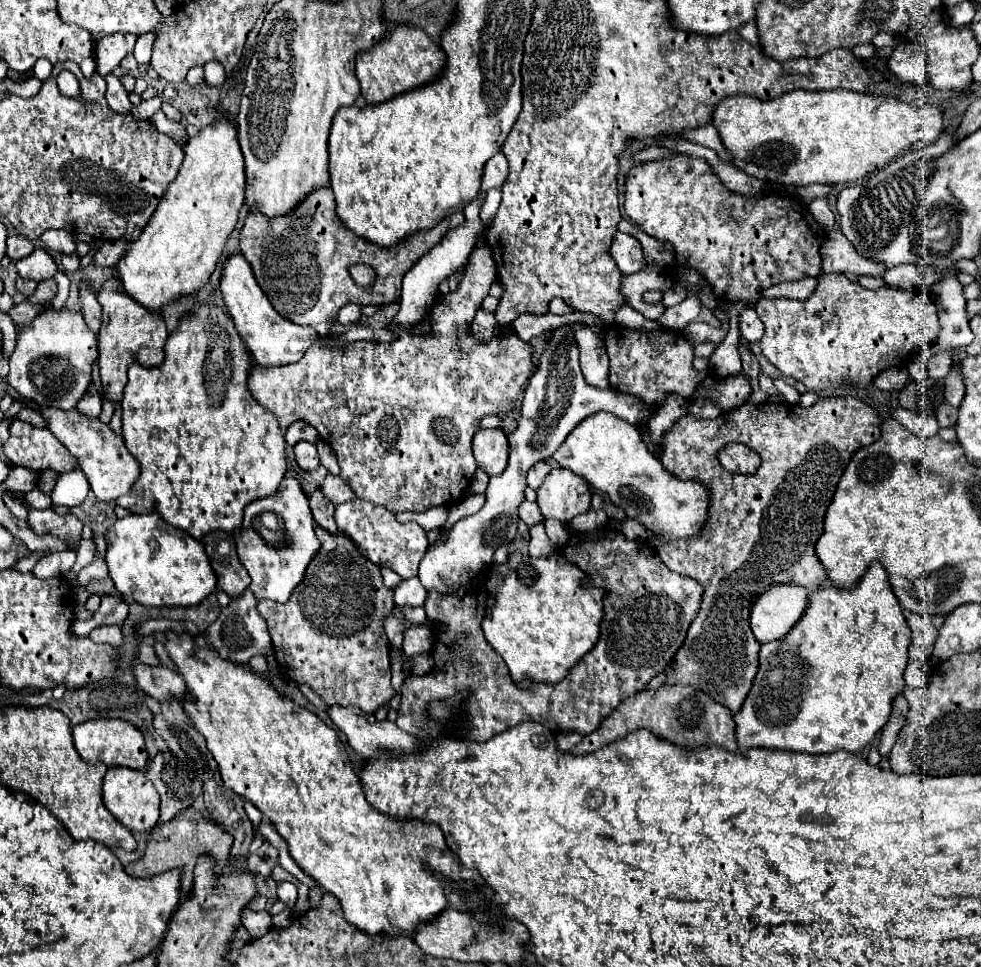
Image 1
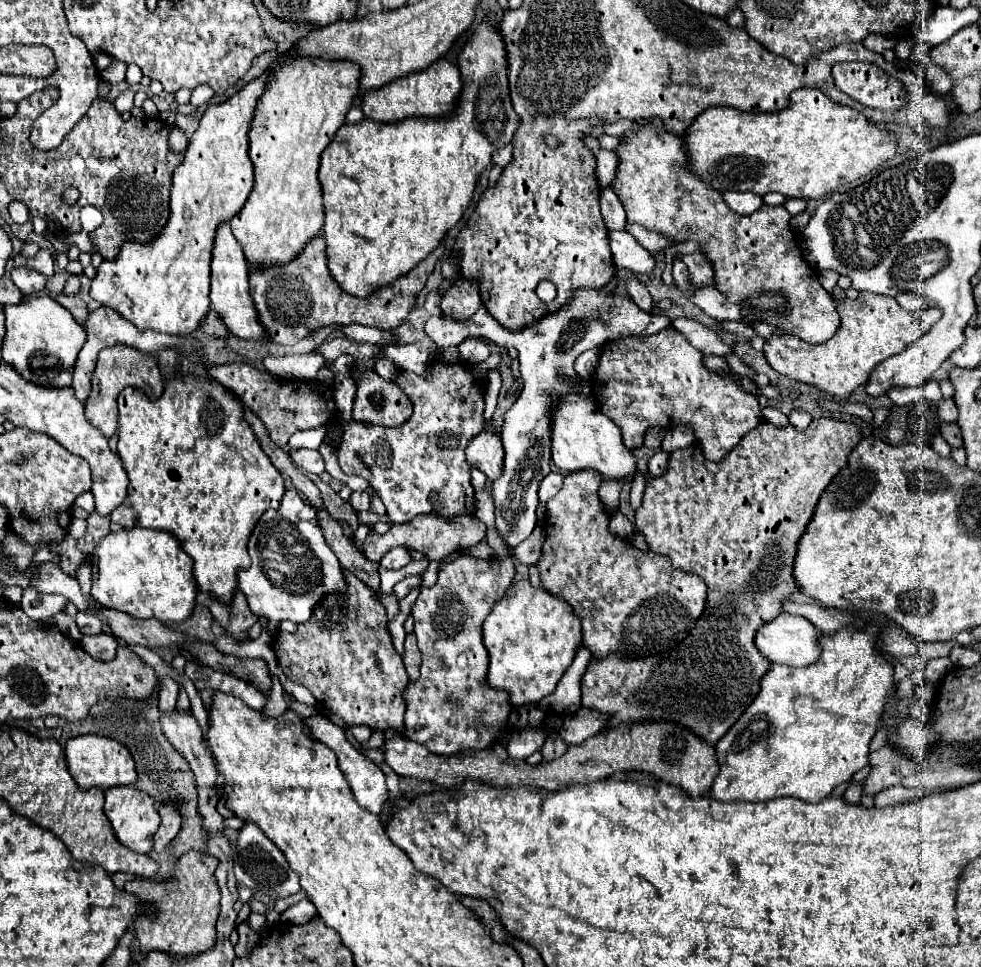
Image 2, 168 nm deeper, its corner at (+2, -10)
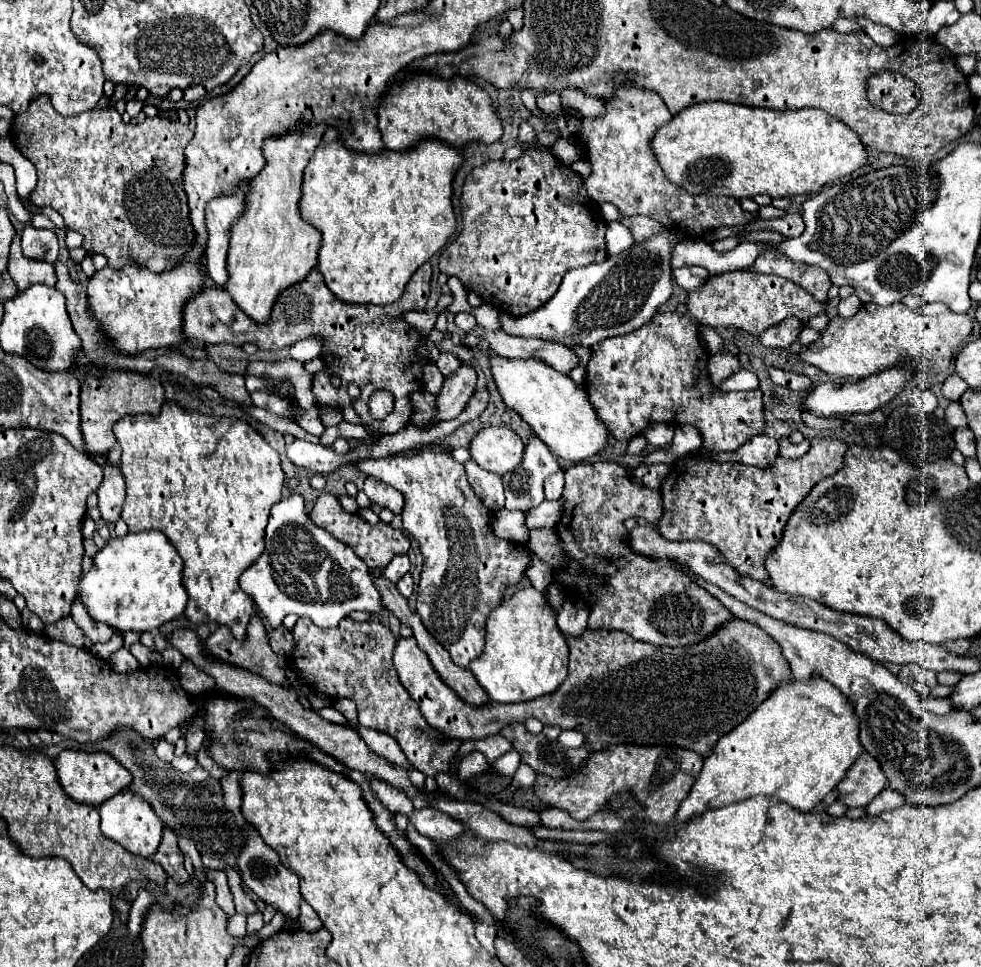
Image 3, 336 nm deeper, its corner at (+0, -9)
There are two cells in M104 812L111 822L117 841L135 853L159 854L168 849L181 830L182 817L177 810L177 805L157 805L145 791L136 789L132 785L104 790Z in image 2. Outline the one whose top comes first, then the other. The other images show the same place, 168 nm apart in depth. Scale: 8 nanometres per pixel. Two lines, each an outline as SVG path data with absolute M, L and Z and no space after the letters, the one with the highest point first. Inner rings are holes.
M135 786L110 787L104 790L104 812L111 822L115 838L121 845L135 853L151 854L154 847L154 835L159 829L161 818L157 804L145 791Z
M175 804L157 805L157 810L161 818L160 826L154 835L154 847L152 853L159 854L168 849L174 837L181 830L182 817Z

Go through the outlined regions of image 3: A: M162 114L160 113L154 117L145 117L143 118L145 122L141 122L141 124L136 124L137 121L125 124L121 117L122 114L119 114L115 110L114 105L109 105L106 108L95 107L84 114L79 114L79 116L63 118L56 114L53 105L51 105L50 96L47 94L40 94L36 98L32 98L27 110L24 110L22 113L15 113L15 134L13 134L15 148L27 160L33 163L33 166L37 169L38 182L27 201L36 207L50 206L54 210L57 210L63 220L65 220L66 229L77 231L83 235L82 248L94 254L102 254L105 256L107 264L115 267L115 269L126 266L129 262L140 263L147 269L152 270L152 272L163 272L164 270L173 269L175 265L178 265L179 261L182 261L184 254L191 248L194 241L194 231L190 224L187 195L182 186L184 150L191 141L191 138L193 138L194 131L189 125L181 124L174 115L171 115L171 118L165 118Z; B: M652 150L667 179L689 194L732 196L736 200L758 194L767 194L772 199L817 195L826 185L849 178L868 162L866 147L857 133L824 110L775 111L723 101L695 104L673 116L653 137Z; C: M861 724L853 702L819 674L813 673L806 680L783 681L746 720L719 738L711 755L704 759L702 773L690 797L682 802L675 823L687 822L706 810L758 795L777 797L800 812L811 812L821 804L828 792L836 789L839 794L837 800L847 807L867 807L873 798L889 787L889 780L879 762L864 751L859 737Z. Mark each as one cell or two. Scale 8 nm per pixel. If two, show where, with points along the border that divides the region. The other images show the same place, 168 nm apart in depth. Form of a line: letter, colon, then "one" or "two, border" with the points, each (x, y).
A: one
B: one
C: two, border (864, 751), (842, 777), (836, 788)

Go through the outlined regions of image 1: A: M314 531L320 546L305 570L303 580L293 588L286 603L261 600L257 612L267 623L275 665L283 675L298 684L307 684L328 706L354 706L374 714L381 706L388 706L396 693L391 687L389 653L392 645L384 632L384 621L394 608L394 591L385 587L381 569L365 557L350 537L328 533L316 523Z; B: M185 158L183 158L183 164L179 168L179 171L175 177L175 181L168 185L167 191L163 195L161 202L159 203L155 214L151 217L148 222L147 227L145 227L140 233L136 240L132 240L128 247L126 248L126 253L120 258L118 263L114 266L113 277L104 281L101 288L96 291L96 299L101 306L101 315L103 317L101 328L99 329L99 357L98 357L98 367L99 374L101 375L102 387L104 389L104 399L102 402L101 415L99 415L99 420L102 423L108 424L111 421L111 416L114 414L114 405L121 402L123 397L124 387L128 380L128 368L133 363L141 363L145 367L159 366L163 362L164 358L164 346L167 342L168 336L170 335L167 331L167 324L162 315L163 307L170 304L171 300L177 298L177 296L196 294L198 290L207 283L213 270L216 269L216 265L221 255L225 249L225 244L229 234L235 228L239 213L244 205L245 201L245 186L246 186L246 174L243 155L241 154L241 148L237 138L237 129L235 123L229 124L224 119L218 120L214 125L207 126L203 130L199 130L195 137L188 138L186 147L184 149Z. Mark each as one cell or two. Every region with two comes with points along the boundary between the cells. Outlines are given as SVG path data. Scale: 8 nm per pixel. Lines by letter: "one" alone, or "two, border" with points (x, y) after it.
A: one
B: two, border (115, 273), (122, 287), (140, 304), (161, 312)

